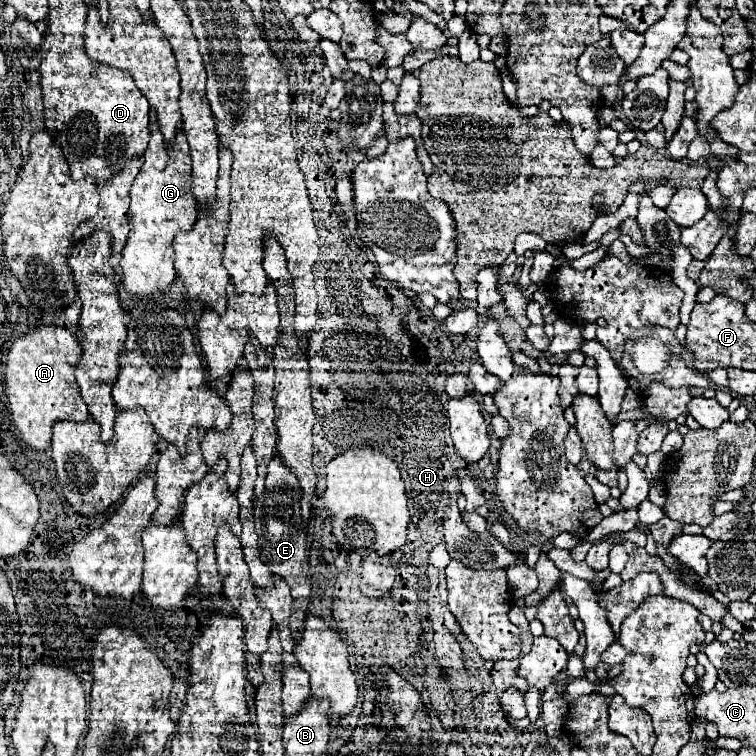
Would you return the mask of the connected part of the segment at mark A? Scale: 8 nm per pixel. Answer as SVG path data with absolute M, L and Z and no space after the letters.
M43 326L19 336L7 350L5 384L13 422L25 442L35 450L47 450L51 428L57 420L85 422L89 412L75 382L75 364L81 358L77 336L61 326Z

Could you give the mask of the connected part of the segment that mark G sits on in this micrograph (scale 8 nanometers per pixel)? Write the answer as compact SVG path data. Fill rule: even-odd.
M151 108L151 140L143 154L143 168L139 170L133 186L131 186L131 208L129 208L129 236L127 246L123 248L121 258L121 270L123 270L123 286L129 294L137 296L149 296L153 292L167 290L175 280L175 252L173 252L173 238L177 230L189 230L197 220L197 200L191 194L191 156L189 156L189 144L185 138L183 128L177 130L175 144L169 146L163 142L163 134L159 130L159 122L155 118L155 112Z

